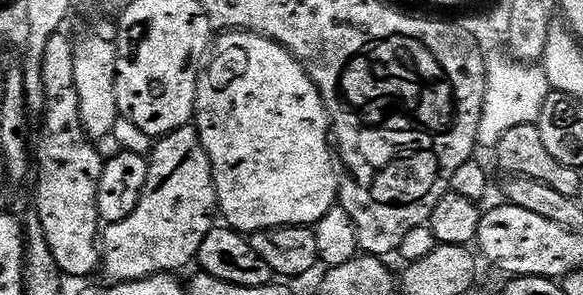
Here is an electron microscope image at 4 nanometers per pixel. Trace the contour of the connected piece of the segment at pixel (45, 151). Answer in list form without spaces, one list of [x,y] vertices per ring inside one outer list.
[[[59,31],[48,39],[45,55],[41,59],[43,81],[40,84],[46,95],[46,118],[42,121],[42,138],[32,151],[34,164],[34,195],[32,207],[38,215],[42,227],[45,248],[54,245],[49,253],[57,268],[70,277],[86,277],[94,268],[100,265],[100,218],[98,215],[98,180],[102,174],[104,157],[98,154],[93,140],[86,134],[81,123],[78,110],[77,91],[74,89],[74,44],[65,37],[65,32]]]

